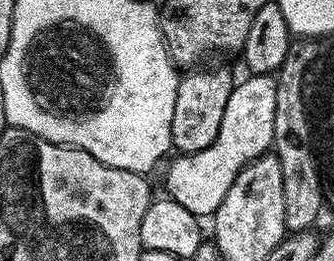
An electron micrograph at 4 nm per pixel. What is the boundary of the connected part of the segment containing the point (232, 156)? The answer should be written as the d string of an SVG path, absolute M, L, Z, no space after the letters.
M253 74L245 79L232 87L230 100L226 100L226 112L222 112L222 128L218 128L214 144L202 152L180 154L167 163L168 175L164 178L167 197L201 220L207 219L207 214L208 217L215 215L222 200L226 200L226 192L230 192L230 184L234 184L238 172L242 172L246 164L273 149L275 77Z

